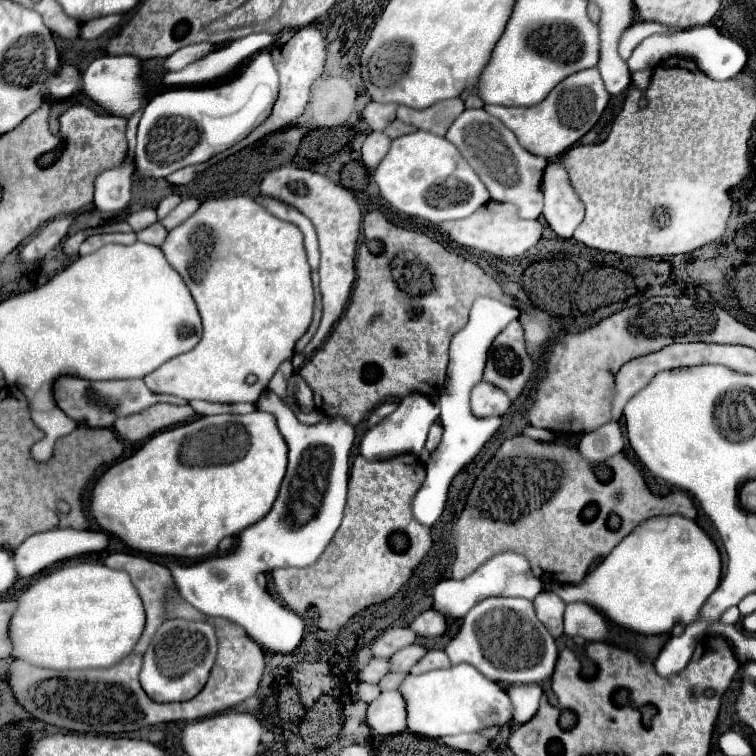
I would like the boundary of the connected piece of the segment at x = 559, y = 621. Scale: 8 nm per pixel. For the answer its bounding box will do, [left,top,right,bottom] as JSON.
[533,592,565,638]

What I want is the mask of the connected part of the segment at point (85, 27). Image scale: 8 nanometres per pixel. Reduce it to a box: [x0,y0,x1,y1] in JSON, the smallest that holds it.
[79,14,123,40]

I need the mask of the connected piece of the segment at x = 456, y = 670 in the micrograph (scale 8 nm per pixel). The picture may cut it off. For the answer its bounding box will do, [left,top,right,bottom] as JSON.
[399,664,513,738]

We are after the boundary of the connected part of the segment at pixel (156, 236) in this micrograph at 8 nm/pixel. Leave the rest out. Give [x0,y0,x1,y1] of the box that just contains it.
[137,222,169,246]

